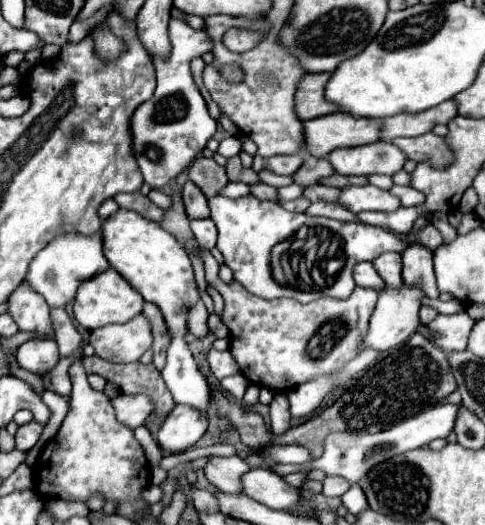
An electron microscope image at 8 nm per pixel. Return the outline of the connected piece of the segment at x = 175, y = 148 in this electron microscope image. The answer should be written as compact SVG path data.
M173 17L169 21L169 39L171 39L171 53L165 59L151 59L156 72L156 89L155 95L145 101L143 105L137 107L137 111L133 113L133 151L139 163L139 169L143 173L143 179L147 185L151 185L153 189L161 189L167 183L171 183L183 169L187 169L193 159L197 159L203 149L207 147L207 141L215 135L217 131L217 121L209 115L207 105L199 93L199 89L193 83L191 77L191 69L189 63L193 57L199 57L207 51L211 51L211 39L205 31L195 31L191 29L185 21Z

